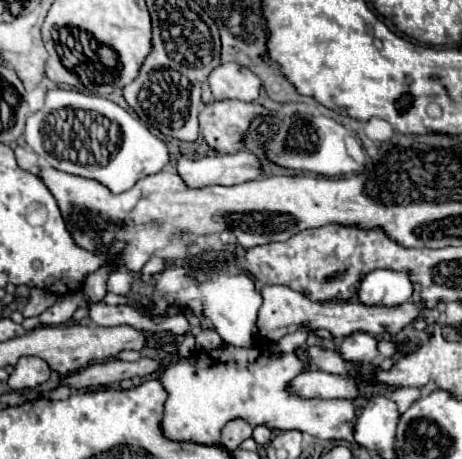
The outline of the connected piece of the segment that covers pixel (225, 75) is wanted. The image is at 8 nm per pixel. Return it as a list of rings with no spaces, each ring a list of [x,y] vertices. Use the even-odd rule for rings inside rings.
[[[223,63],[211,71],[209,87],[215,99],[239,99],[253,103],[259,97],[261,79],[237,63]]]

